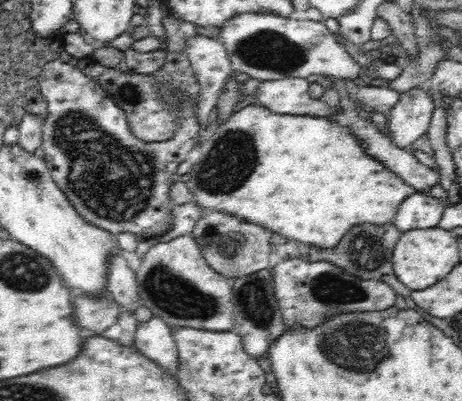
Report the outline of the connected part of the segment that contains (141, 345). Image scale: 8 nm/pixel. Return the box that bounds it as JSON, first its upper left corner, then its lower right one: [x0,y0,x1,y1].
[134,314,177,372]

